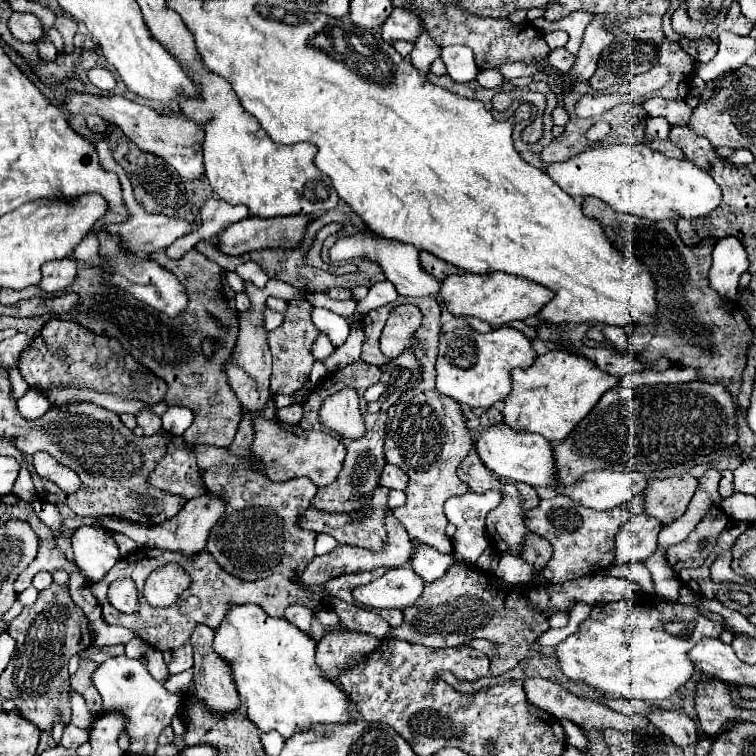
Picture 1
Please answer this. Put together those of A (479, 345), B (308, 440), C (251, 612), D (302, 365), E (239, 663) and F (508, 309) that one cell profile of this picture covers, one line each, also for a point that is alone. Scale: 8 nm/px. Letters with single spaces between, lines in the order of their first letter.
A
B
C E
D
F

